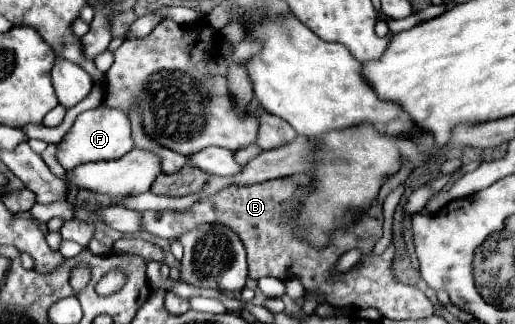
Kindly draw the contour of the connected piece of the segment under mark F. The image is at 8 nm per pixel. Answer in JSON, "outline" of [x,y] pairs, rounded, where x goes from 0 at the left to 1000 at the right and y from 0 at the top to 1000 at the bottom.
{"outline":[[[188,330],[188,336],[157,349],[146,367],[142,392],[126,410],[126,423],[111,448],[111,497],[118,503],[122,522],[138,522],[161,503],[177,503],[177,497],[235,491],[254,460],[258,460],[258,435],[254,435],[250,361],[243,361],[235,343],[223,343],[223,336]]]}

